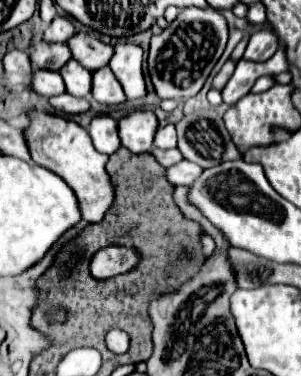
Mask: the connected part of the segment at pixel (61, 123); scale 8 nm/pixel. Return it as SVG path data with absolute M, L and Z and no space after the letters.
M28 109L28 119L30 125L24 129L24 139L32 161L60 175L68 183L68 187L76 193L82 219L88 223L98 223L104 217L104 213L110 209L108 205L112 205L112 197L114 197L112 193L114 187L104 169L108 155L98 153L88 137L88 131L70 119L40 109Z

